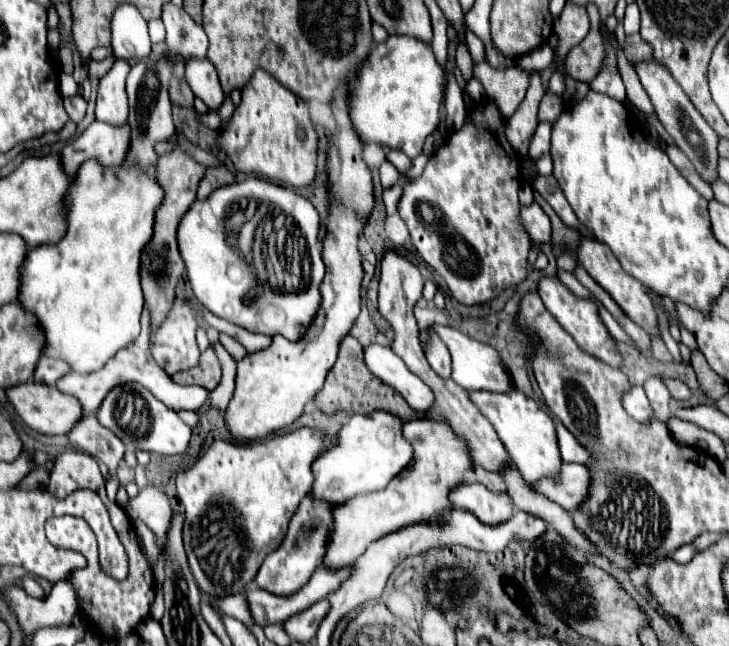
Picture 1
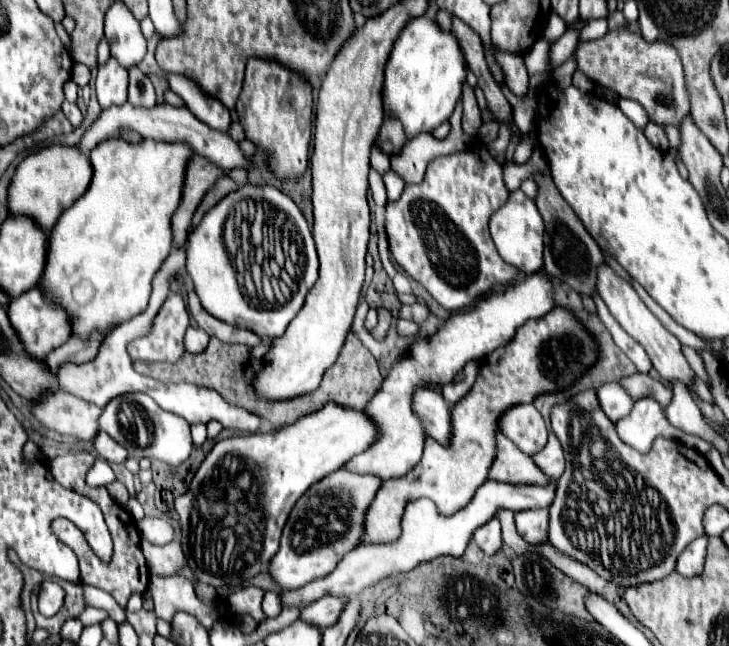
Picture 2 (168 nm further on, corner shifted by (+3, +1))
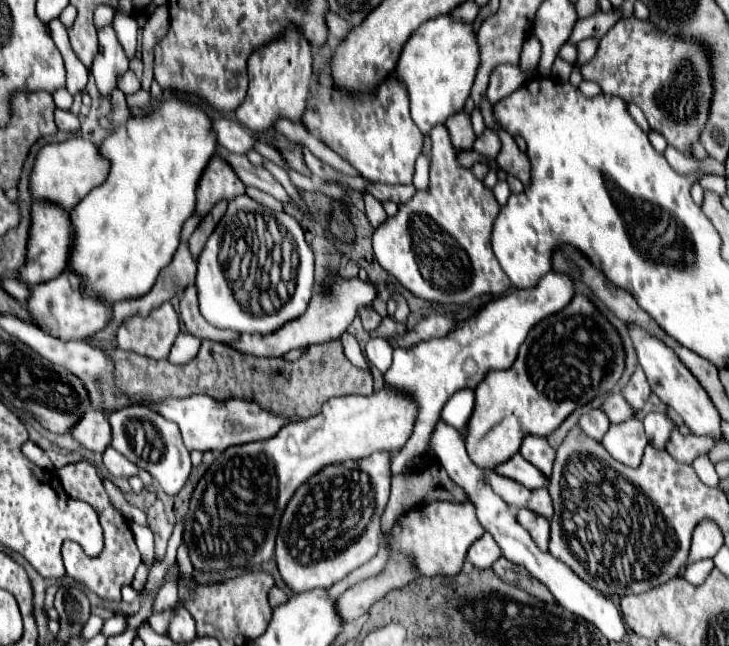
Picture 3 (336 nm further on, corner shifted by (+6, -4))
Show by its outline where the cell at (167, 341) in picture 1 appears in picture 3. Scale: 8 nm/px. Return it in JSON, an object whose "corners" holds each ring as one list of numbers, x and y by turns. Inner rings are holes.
{"corners":[[170,301,162,303,148,317,128,317,116,331,118,347,150,359,168,359,170,347,180,333,180,319]]}

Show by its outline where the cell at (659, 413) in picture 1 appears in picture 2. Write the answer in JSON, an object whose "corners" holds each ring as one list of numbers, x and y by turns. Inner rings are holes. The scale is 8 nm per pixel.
{"corners":[[639,398,631,414,617,422,617,432,623,438,623,442,627,442,639,452,647,452,657,436,665,436,677,442,685,442,687,446,695,446,695,450,699,450,701,454,707,454,707,450,711,448,709,442,683,434,683,430,675,428,667,420,665,408,655,398]]}

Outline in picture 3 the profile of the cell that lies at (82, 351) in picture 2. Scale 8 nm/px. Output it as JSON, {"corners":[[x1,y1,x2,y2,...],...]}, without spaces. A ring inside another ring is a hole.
{"corners":[[184,241,172,263,168,267,164,267,154,283,154,287,150,289,150,293,146,293,144,297,136,297,136,299,124,299,120,303,114,303,114,317,112,323,100,331,100,335,96,335,94,339,112,339,116,335,116,327,130,315,138,313,138,315,148,315,152,309,156,309,160,303,170,301,174,295,180,295,184,291,184,287,194,283,194,275,196,275,196,261,190,255,188,243]]}

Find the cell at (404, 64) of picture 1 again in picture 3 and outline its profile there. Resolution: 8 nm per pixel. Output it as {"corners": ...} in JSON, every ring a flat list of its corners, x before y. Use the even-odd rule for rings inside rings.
{"corners":[[440,15,426,21,412,33,400,55,396,75,408,87,412,121,422,133,430,133,434,125,444,123,452,113,458,113,464,107,476,79,478,65,480,49,470,23,456,21,450,15]]}

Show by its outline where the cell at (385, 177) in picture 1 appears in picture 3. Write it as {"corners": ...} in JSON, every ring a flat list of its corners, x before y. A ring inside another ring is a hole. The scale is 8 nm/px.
{"corners":[[370,195,364,197,364,203,366,203,366,217,368,217,368,221,372,223,372,227,374,227,374,229,380,227,380,225,384,223,384,219,388,219,388,215,386,215,384,209,382,209,382,205,380,205,374,197,370,197]]}

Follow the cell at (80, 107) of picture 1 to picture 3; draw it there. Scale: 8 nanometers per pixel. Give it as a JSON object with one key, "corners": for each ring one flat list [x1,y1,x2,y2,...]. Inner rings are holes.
{"corners":[[64,109,54,111,54,123,60,131,66,131,66,133,76,133,80,129,78,117,72,115,70,111,64,111]]}

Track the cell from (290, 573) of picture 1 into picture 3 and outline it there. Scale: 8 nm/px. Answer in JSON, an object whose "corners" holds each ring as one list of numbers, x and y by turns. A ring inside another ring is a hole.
{"corners":[[378,451,366,459,328,465,320,469,316,475,312,475,304,485,300,485,298,491,292,495,282,515,276,537,276,563,284,583,294,593,318,587,328,589,334,583,342,581,348,573,352,573,360,565,368,563,378,553,378,543,382,535,380,517,390,497,390,479,392,479,390,459,392,455,388,451]]}

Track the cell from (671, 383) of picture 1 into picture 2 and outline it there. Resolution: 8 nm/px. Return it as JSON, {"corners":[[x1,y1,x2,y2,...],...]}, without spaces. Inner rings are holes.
{"corners":[[633,374,621,380,621,384,629,390,629,394,633,394,633,398,643,398,643,396,651,396,655,400,659,400,661,406,667,406,667,402,671,402,673,392,667,384,663,384,661,380,651,378,649,374]]}

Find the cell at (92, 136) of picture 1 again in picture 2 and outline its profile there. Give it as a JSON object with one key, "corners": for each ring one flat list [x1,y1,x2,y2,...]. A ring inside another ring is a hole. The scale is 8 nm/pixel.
{"corners":[[131,104,111,106,111,108,103,110,99,114,99,118,83,134,83,138,77,144,77,148,83,154,89,154,99,142,121,138,121,130,123,128,131,128,131,130,139,132,143,138,151,138,151,140,159,140,159,142,181,142,181,144,187,144,187,146,191,146,191,150,195,154,207,158,209,162,213,162,213,164,217,164,221,168,247,168,247,156,239,150,239,146,225,132,213,130,211,126,207,126,205,122,201,122,187,106,177,108,177,106,171,106,171,104,155,106,151,110,147,110,147,108,135,108]]}

